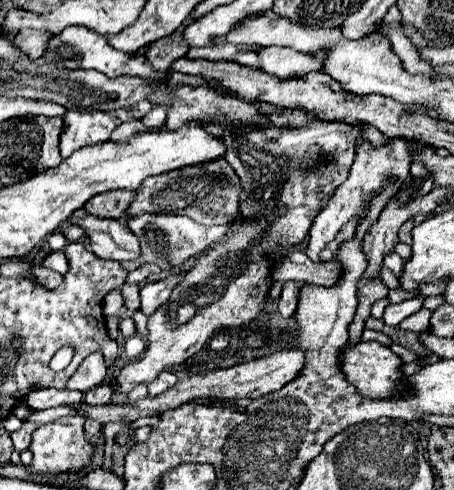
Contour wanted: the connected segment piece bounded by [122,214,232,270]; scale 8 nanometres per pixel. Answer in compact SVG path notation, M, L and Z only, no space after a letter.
M140 214L128 218L128 228L138 236L140 248L142 248L142 260L138 264L122 264L126 270L134 270L144 262L158 264L160 268L178 268L182 262L202 250L212 248L216 242L220 242L232 228L232 224L224 226L202 226L186 216L176 216L176 214Z

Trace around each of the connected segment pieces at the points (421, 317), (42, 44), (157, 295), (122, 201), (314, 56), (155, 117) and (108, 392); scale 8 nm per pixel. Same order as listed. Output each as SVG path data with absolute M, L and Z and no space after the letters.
M422 308L420 312L416 312L416 314L408 316L406 320L402 320L400 322L400 328L402 330L412 330L412 332L418 332L418 334L420 332L426 332L430 318L432 318L432 312L428 308Z
M18 32L14 38L16 50L26 54L30 60L36 60L44 54L46 50L46 40L50 38L48 32Z
M186 270L182 272L176 272L176 274L170 274L168 278L164 280L156 280L156 282L150 282L150 284L144 284L142 290L140 290L140 298L142 298L142 312L146 316L150 316L158 306L166 304L172 290L186 278Z
M110 190L110 192L102 192L94 196L84 208L88 210L88 214L120 220L124 218L134 198L136 198L136 190Z
M270 46L264 48L260 54L260 68L264 72L270 72L272 76L282 78L294 78L304 76L312 70L322 70L322 52L296 52L292 48L278 48Z
M154 106L144 118L142 122L154 130L154 128L164 128L166 126L166 114L168 114L168 108L166 106Z
M100 384L96 388L92 388L90 392L84 392L84 402L86 404L108 404L112 400L112 388L106 384Z

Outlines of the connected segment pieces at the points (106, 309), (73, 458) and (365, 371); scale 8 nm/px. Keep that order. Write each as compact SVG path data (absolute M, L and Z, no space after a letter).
M121 288L110 291L104 298L103 314L104 316L116 314L124 305Z
M66 416L52 424L40 426L32 434L30 452L34 454L32 466L36 472L64 472L64 470L82 470L90 464L92 446L84 440L84 430L80 428L80 416Z
M358 342L354 346L346 344L340 350L340 360L346 380L366 398L388 398L404 388L402 382L404 376L400 372L402 360L388 346L382 346L380 342Z

